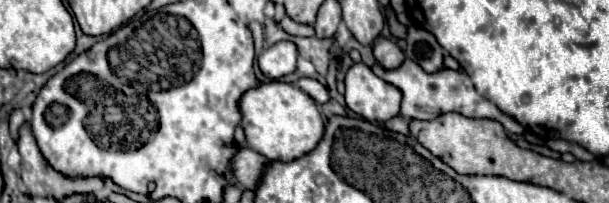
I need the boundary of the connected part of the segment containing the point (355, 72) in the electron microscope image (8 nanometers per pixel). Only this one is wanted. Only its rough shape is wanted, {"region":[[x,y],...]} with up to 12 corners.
{"region":[[364,62],[346,72],[346,104],[358,116],[390,120],[402,94]]}

